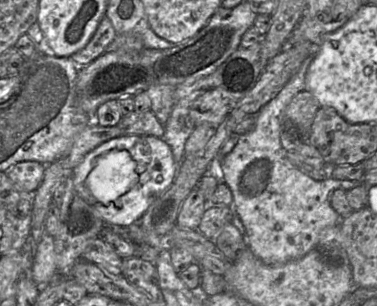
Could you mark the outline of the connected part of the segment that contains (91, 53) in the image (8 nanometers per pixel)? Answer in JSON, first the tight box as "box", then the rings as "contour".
{"box":[70,16,116,67],"contour":[[[105,16],[101,19],[97,30],[84,48],[70,56],[71,60],[78,67],[84,67],[102,55],[116,38],[116,31]]]}

